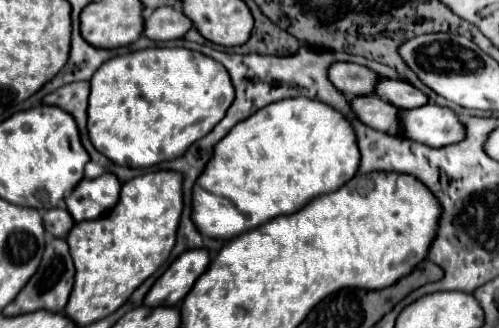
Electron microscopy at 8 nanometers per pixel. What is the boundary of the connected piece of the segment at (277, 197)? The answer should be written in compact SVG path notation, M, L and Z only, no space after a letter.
M306 97L270 103L252 117L234 125L232 131L216 143L208 167L204 167L204 173L196 179L192 189L192 221L204 237L232 239L278 215L296 213L314 197L340 189L356 175L358 163L360 153L356 147L356 135L342 113L334 111L326 103Z

